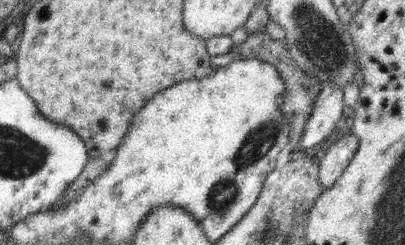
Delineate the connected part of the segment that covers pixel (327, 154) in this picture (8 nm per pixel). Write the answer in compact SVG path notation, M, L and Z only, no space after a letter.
M349 132L325 146L318 160L319 185L329 189L341 177L358 148L358 137Z

